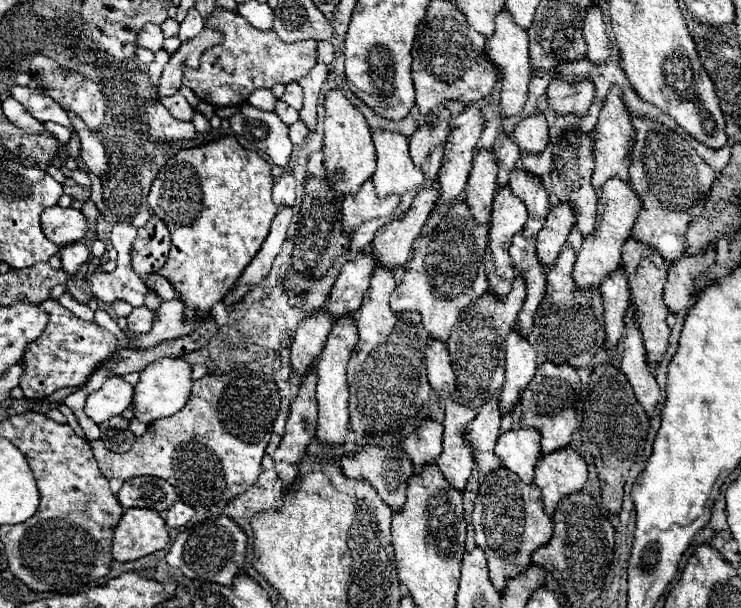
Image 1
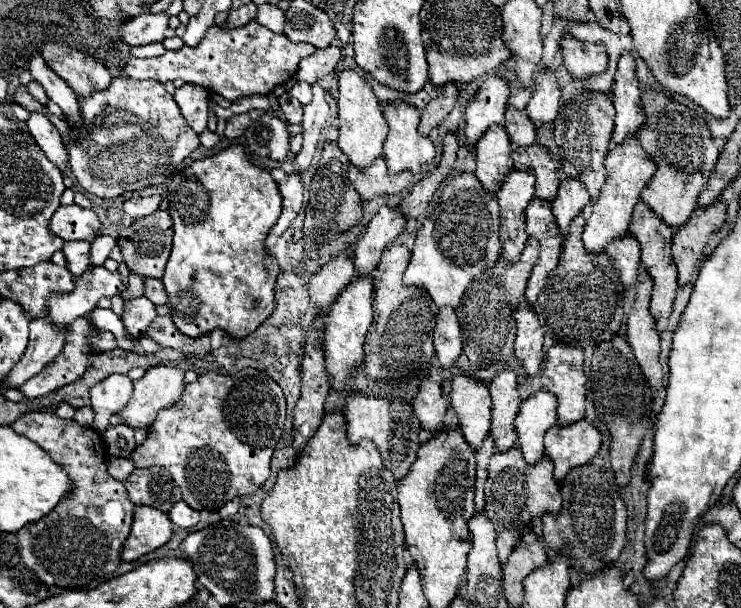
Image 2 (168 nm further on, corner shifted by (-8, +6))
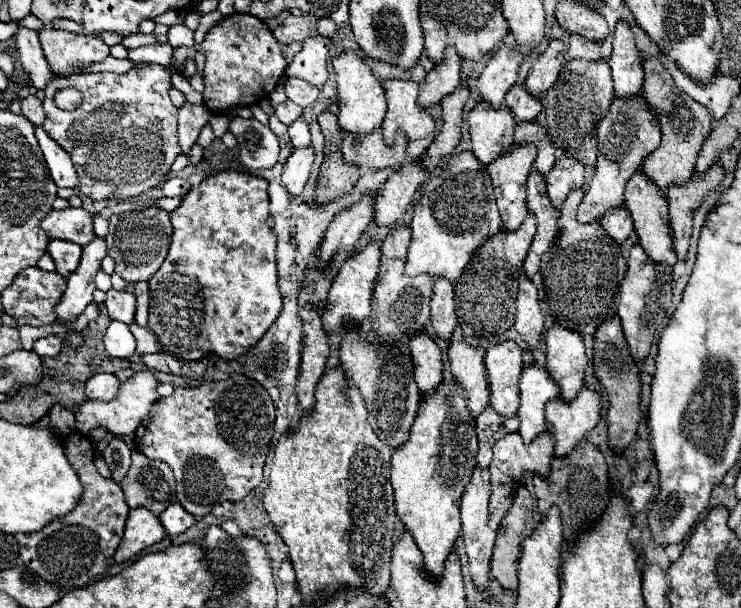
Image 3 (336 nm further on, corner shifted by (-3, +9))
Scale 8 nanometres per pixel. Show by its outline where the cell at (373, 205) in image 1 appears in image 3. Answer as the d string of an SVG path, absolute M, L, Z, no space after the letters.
M381 129L373 131L371 135L363 135L359 143L351 143L347 135L343 137L343 161L355 167L363 167L369 171L379 171L385 167L401 167L405 163L405 147L407 139L403 135L395 135L395 147L387 147L383 143Z

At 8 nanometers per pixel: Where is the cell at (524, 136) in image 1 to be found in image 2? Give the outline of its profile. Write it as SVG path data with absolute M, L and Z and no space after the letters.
M540 70L534 78L534 92L526 106L528 116L536 126L554 122L560 108L560 84L552 70Z

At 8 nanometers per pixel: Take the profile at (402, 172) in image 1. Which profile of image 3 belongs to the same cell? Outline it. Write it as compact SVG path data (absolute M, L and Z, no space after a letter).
M385 81L387 115L383 119L383 137L387 145L393 145L395 133L405 133L407 139L423 139L433 135L435 125L429 111L417 109L419 85L413 81Z

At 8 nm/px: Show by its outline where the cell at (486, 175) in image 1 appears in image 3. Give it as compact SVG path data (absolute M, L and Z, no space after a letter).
M477 103L469 113L471 131L471 151L479 163L489 165L497 157L505 155L513 147L515 119L507 107L493 111L487 103Z

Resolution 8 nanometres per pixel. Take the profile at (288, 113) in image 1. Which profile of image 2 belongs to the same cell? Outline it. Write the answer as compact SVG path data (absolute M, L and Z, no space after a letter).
M288 92L280 96L280 108L286 114L290 124L300 124L302 122L302 104L296 98L292 98Z

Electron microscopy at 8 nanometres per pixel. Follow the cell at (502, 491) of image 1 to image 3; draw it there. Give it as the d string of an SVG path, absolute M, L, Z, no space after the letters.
M511 433L505 435L503 439L499 439L499 443L495 443L493 447L493 461L489 465L491 471L491 499L489 499L489 527L493 531L499 529L501 519L505 517L505 513L509 511L515 493L519 489L519 485L523 483L523 477L529 475L539 475L541 479L547 479L551 473L551 459L553 459L553 445L555 441L551 439L551 435L541 433L533 443L525 445L519 433Z

